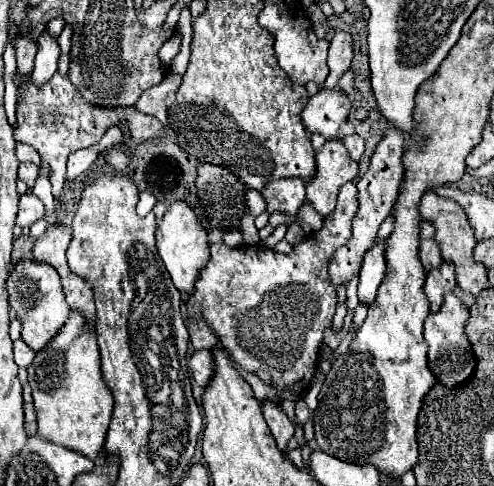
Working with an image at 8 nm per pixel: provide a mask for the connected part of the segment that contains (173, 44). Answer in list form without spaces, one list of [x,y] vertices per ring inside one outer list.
[[[176,35],[174,39],[170,39],[170,41],[166,41],[166,43],[162,45],[162,49],[158,51],[158,57],[160,57],[166,65],[170,65],[170,61],[178,55],[180,45],[182,45],[182,37],[180,37],[180,35]]]

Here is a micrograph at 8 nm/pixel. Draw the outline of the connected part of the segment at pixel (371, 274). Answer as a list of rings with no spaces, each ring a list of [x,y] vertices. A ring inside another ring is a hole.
[[[382,241],[380,245],[376,245],[372,251],[368,251],[364,255],[364,263],[362,263],[362,269],[360,269],[360,283],[358,283],[360,303],[370,305],[376,299],[378,285],[384,279],[384,273],[386,273],[384,249],[386,249],[386,241]]]

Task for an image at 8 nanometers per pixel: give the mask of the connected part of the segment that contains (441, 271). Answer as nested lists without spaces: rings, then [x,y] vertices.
[[[444,261],[438,269],[430,269],[426,275],[426,283],[424,283],[424,293],[430,301],[430,311],[436,313],[442,305],[442,297],[454,289],[456,289],[456,279],[454,279],[452,261]]]

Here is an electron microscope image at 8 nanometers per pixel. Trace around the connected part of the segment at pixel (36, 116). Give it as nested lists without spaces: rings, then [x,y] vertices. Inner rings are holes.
[[[14,73],[14,83],[18,87],[18,103],[16,103],[16,127],[14,127],[14,141],[26,143],[30,147],[34,147],[38,151],[38,155],[42,157],[42,161],[46,161],[54,175],[52,175],[52,195],[54,199],[60,197],[60,191],[64,187],[66,181],[66,161],[68,155],[96,145],[106,129],[114,123],[126,121],[130,127],[130,135],[136,137],[136,143],[142,143],[150,137],[158,137],[164,135],[164,127],[160,125],[160,121],[152,115],[144,115],[140,111],[136,111],[136,107],[120,107],[120,109],[106,109],[106,107],[98,107],[98,105],[90,105],[80,93],[78,89],[72,85],[72,81],[68,79],[68,75],[60,75],[54,73],[54,77],[38,87],[32,83],[30,77],[18,77],[18,73]]]

